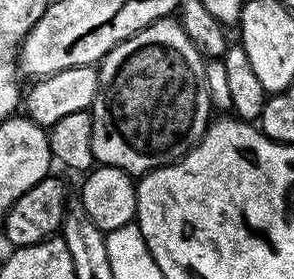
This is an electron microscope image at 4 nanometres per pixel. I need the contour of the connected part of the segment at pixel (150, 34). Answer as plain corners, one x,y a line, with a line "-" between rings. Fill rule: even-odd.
177,20
154,21
136,31
136,35
112,47
112,51
102,57
97,70
98,93
88,112
94,118
92,155
98,165
111,165
131,175
151,173
179,161
199,139
206,136
206,127
212,120
206,86
206,61

